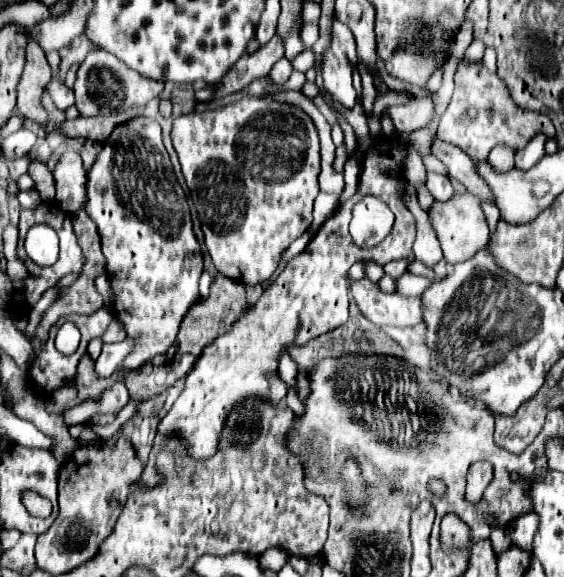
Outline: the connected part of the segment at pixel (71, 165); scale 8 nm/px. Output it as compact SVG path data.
M66 151L56 167L56 203L66 213L78 213L86 201L86 169L82 167L82 159L76 151Z

